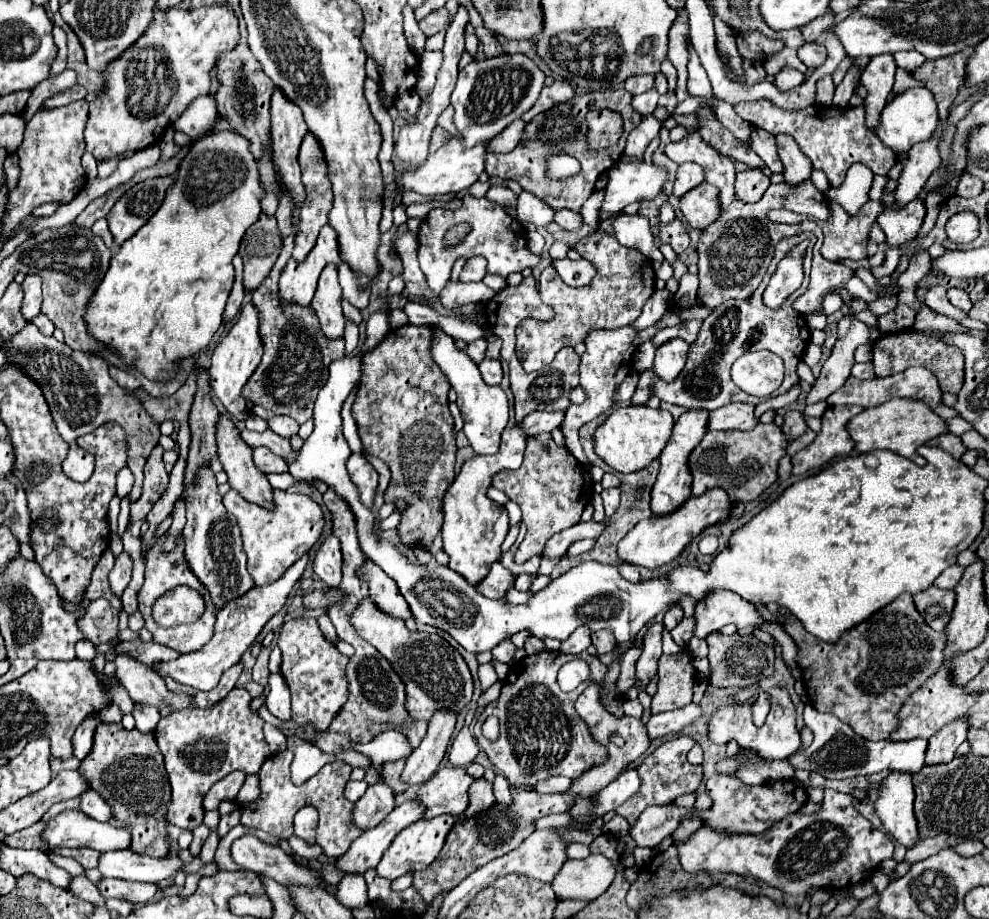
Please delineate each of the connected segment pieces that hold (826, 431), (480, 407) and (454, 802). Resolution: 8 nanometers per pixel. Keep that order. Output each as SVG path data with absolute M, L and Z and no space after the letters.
M831 405L823 415L823 429L813 443L803 447L793 457L793 475L821 467L835 457L849 455L855 443L849 435L847 423L859 413L857 405Z
M429 325L431 329L431 357L439 365L439 369L449 379L451 387L457 391L457 405L461 409L461 415L465 419L463 433L467 435L471 447L477 455L493 455L499 451L501 433L509 419L509 407L507 407L507 395L501 387L485 385L485 381L479 375L477 363L469 359L465 349L459 349L455 339L447 333L443 333L437 325Z
M443 767L427 783L419 787L417 801L421 801L427 811L425 819L435 815L451 813L461 815L469 805L469 783L471 777L463 767Z

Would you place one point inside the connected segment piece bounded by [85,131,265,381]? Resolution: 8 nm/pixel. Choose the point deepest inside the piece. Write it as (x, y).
(162, 299)

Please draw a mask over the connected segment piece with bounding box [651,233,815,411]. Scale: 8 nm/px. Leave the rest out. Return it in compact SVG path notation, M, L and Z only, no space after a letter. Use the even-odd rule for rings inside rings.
M801 233L801 235L795 235L795 237L783 239L777 245L775 259L772 259L767 273L761 285L755 289L755 293L749 299L729 299L729 303L723 303L723 305L715 307L711 311L711 315L703 321L697 339L691 343L689 355L687 355L687 363L685 363L681 375L677 375L677 379L673 383L665 383L665 381L657 379L657 375L655 375L653 385L651 385L651 393L655 397L659 397L661 401L675 403L675 405L681 405L685 409L709 409L709 411L713 411L713 409L719 409L719 407L723 407L727 403L733 403L733 401L745 401L745 403L757 405L761 401L767 401L767 399L771 399L775 395L785 393L793 383L797 383L799 381L797 365L803 359L803 353L805 353L805 349L809 345L809 335L811 333L809 333L809 327L807 327L803 315L793 309L793 301L797 297L801 297L805 293L805 287L809 285L814 245L815 235L813 233ZM801 241L809 241L805 257L803 258L804 279L801 287L777 311L771 311L761 301L763 289L765 289L765 285L768 284L775 272L777 263L785 255L789 255L789 251L795 245L799 245ZM759 349L769 349L769 351L777 353L785 361L785 379L783 379L781 387L777 391L773 391L771 395L767 395L767 397L749 395L743 389L739 389L733 383L733 379L731 379L731 365L733 365L733 361L739 359L745 351L759 351Z

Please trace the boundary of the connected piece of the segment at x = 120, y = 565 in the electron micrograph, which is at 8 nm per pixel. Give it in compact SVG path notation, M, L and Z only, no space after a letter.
M121 553L115 559L115 567L109 573L109 583L111 583L111 591L115 597L121 597L123 591L127 589L129 581L131 581L131 557L127 553Z

